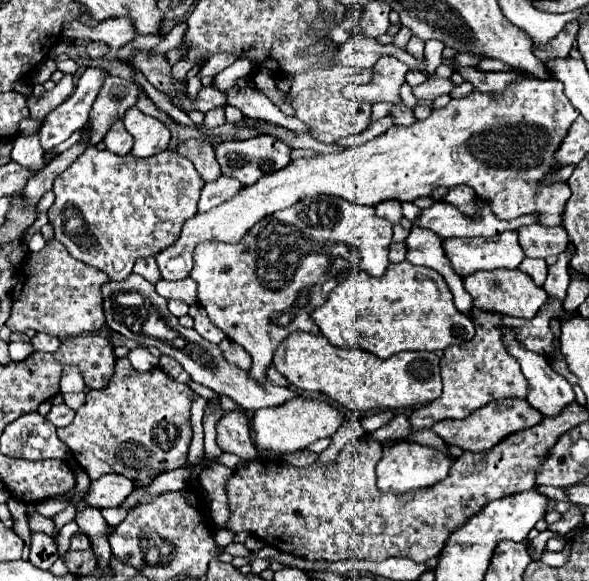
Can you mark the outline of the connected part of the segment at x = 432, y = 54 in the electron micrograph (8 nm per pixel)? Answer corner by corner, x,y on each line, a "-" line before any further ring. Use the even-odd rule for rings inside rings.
428,40
425,42
424,56
427,62
426,71
429,76
434,75
439,64
443,62
441,60
441,50
443,50
443,44
439,40

